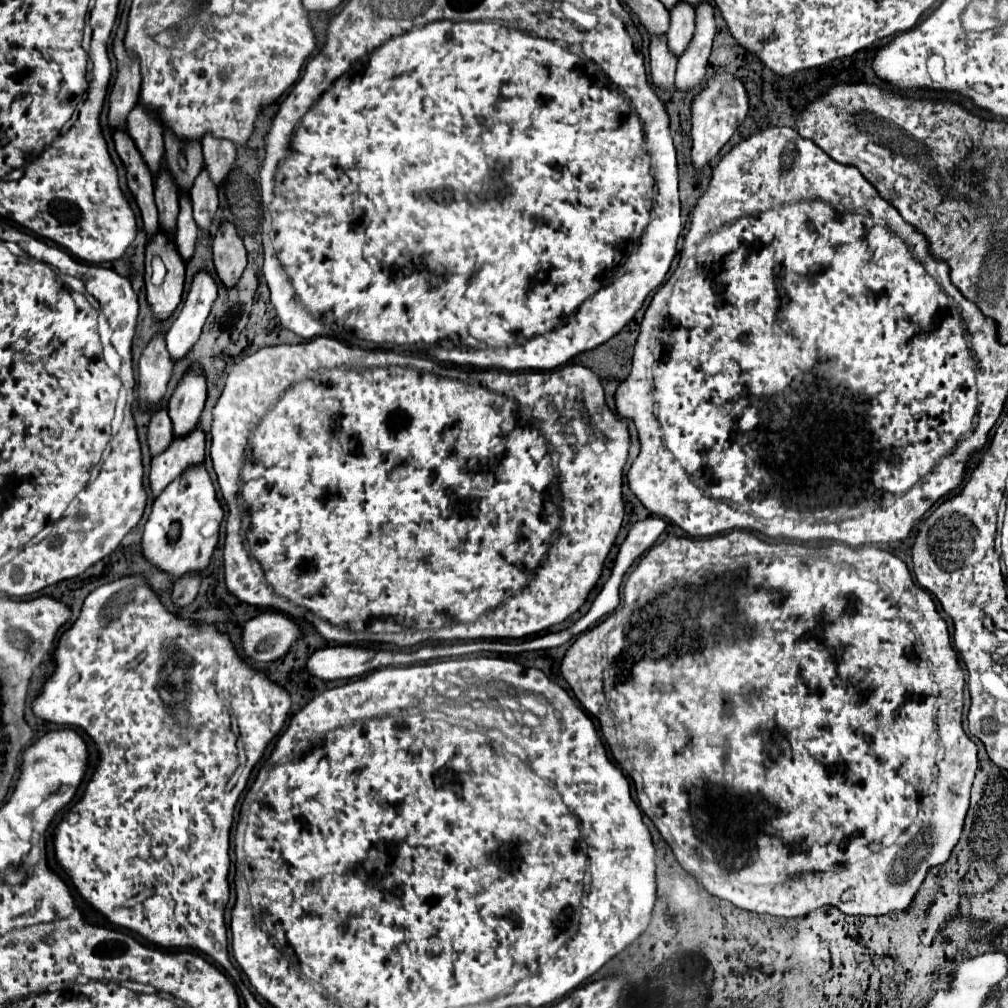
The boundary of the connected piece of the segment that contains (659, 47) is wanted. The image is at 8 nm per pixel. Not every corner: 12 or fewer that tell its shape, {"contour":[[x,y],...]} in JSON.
{"contour":[[666,38],[650,42],[652,84],[672,92],[676,58]]}

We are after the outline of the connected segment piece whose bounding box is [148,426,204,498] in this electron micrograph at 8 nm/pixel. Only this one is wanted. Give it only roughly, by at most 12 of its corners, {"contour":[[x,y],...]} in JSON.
{"contour":[[200,426],[152,458],[150,492],[204,462]]}

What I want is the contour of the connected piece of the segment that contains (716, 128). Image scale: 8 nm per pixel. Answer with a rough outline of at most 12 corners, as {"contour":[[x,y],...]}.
{"contour":[[720,72],[692,104],[690,158],[700,172],[748,112],[736,76]]}

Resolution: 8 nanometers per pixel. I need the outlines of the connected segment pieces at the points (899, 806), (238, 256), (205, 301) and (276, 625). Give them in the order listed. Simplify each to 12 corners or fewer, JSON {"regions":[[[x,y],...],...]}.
{"regions":[[[666,536],[560,672],[712,896],[904,910],[978,768],[878,547]],[[234,224],[214,238],[214,266],[226,288],[246,268],[246,248]],[[198,272],[166,334],[172,362],[198,342],[216,300],[214,278]],[[282,612],[242,626],[242,652],[254,662],[282,658],[300,628]]]}

